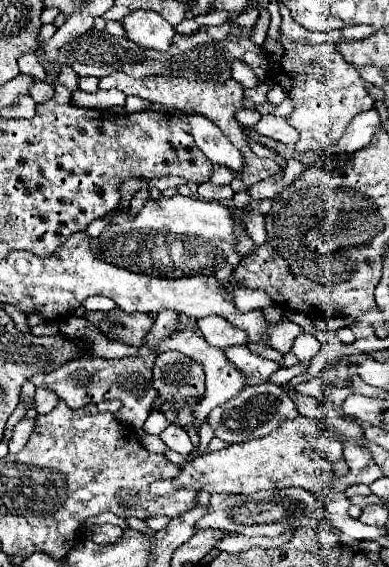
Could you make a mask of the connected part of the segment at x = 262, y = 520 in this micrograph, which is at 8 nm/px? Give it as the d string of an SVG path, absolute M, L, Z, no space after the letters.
M292 487L292 489L280 489L280 491L256 491L252 495L226 495L226 493L212 493L210 505L204 517L196 521L196 529L226 529L240 535L266 535L276 537L288 527L320 527L328 523L324 517L324 509L320 507L320 501L314 499L314 495L306 489Z

